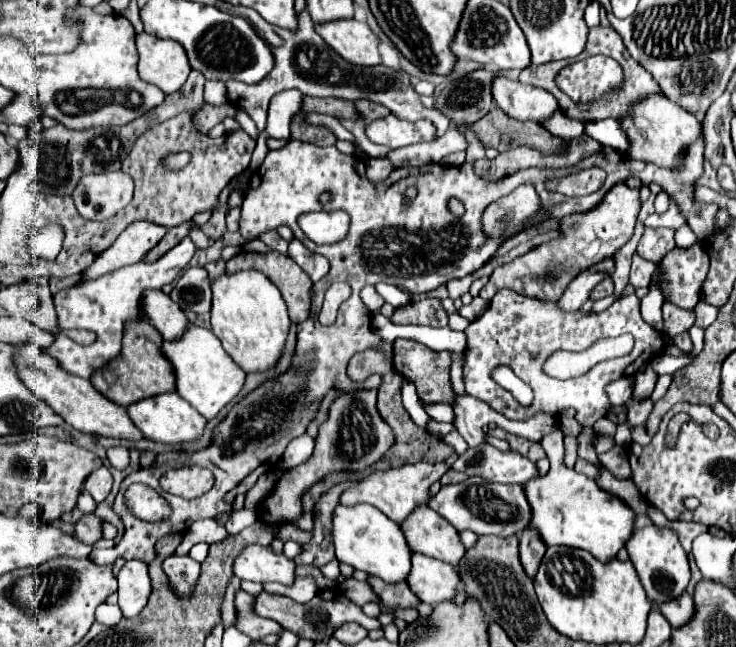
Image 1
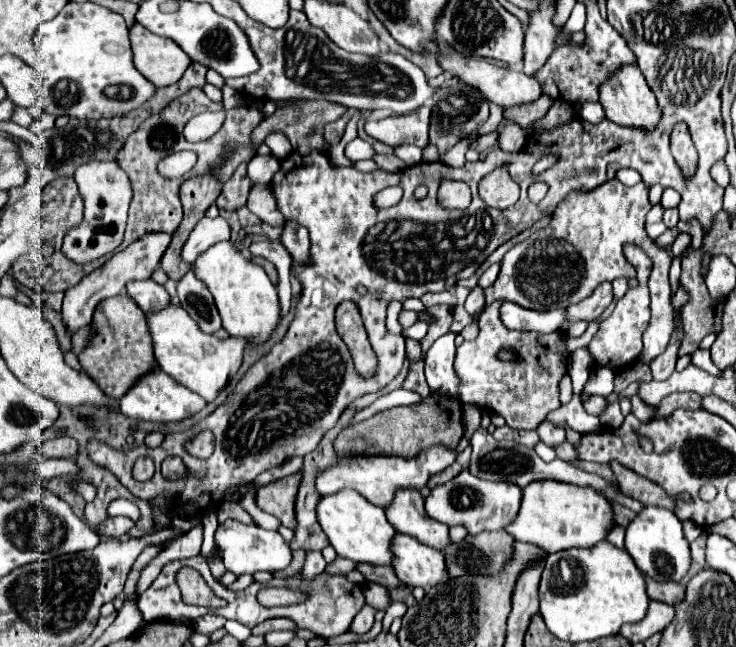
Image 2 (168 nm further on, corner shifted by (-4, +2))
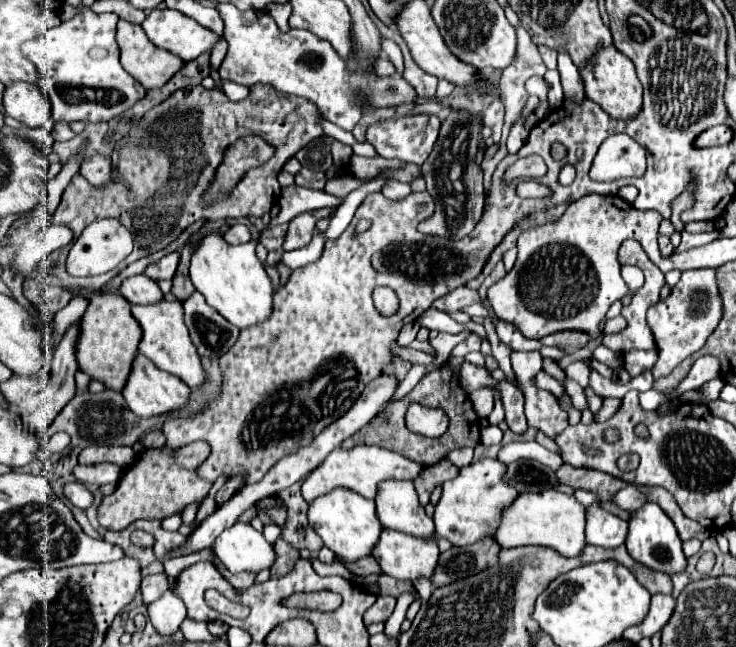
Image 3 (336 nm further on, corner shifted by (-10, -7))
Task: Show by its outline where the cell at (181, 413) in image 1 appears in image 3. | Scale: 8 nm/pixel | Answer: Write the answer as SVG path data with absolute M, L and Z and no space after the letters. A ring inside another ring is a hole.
M136 354L136 358L132 362L130 376L128 376L128 382L122 388L122 396L124 396L126 404L130 406L130 410L136 416L150 418L150 416L156 416L156 414L164 414L164 412L182 408L188 402L190 388L182 380L178 380L176 376L172 376L172 374L156 368L152 360L146 360L146 356Z

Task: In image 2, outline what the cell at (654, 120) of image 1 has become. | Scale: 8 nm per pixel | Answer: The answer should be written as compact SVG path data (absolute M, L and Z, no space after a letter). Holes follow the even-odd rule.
M628 65L616 71L602 87L600 87L600 105L606 111L606 117L612 123L620 123L622 127L640 127L644 131L652 131L656 123L660 123L660 105L656 103L656 95L648 87L638 65Z

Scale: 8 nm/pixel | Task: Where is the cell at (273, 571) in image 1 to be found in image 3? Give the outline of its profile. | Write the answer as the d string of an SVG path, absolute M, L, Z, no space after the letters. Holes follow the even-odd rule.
M236 522L234 526L226 528L216 538L214 552L232 574L244 570L260 572L264 568L272 568L276 558L272 544L264 540L262 532L244 522Z

